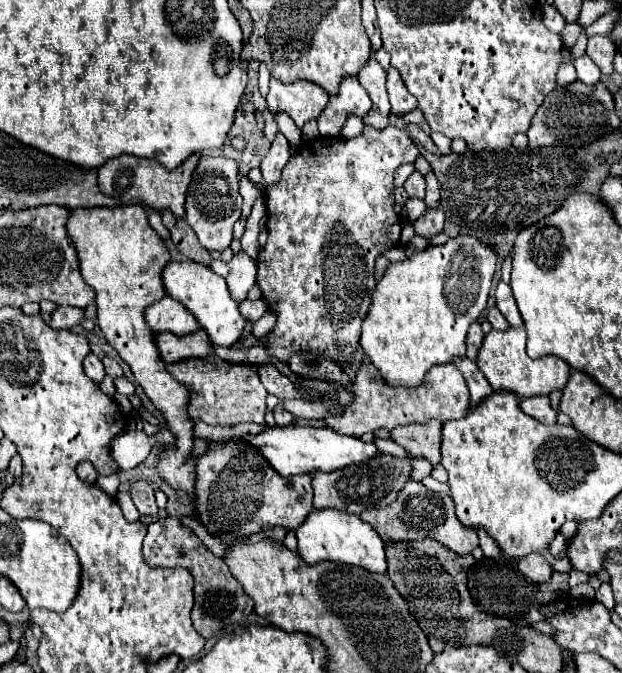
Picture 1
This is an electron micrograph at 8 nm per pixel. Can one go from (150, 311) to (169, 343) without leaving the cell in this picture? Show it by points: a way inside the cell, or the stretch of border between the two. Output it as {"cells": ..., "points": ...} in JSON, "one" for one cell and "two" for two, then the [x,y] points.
{"cells":"two","points":[[154,333],[168,332],[171,334],[176,334],[177,336],[186,336],[195,333],[199,329]]}

